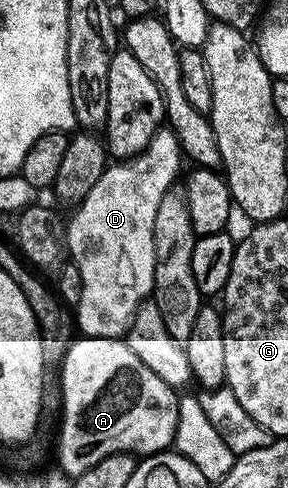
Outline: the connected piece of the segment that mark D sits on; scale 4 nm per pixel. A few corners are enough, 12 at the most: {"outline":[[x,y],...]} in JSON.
{"outline":[[166,126],[65,224],[83,336],[126,337],[155,290],[153,218],[179,176]]}

